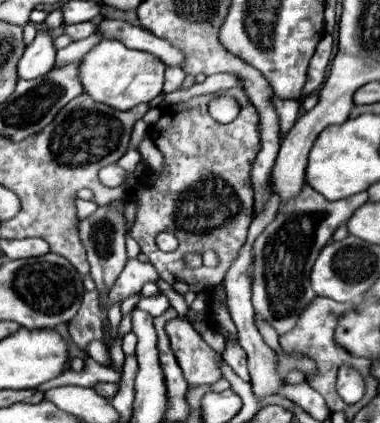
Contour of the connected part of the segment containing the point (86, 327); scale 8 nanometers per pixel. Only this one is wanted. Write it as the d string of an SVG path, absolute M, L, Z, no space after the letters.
M97 290L85 292L77 316L69 322L71 340L83 350L91 340L103 340L103 316L105 312L99 308Z

